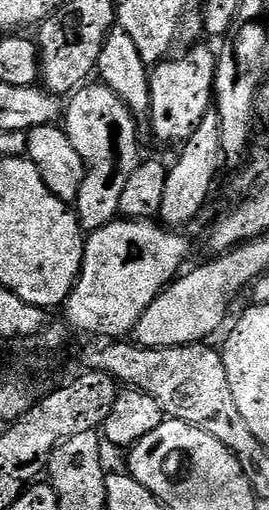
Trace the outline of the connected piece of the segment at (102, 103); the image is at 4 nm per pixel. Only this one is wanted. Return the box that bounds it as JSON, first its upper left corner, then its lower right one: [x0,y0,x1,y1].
[63,82,141,232]

